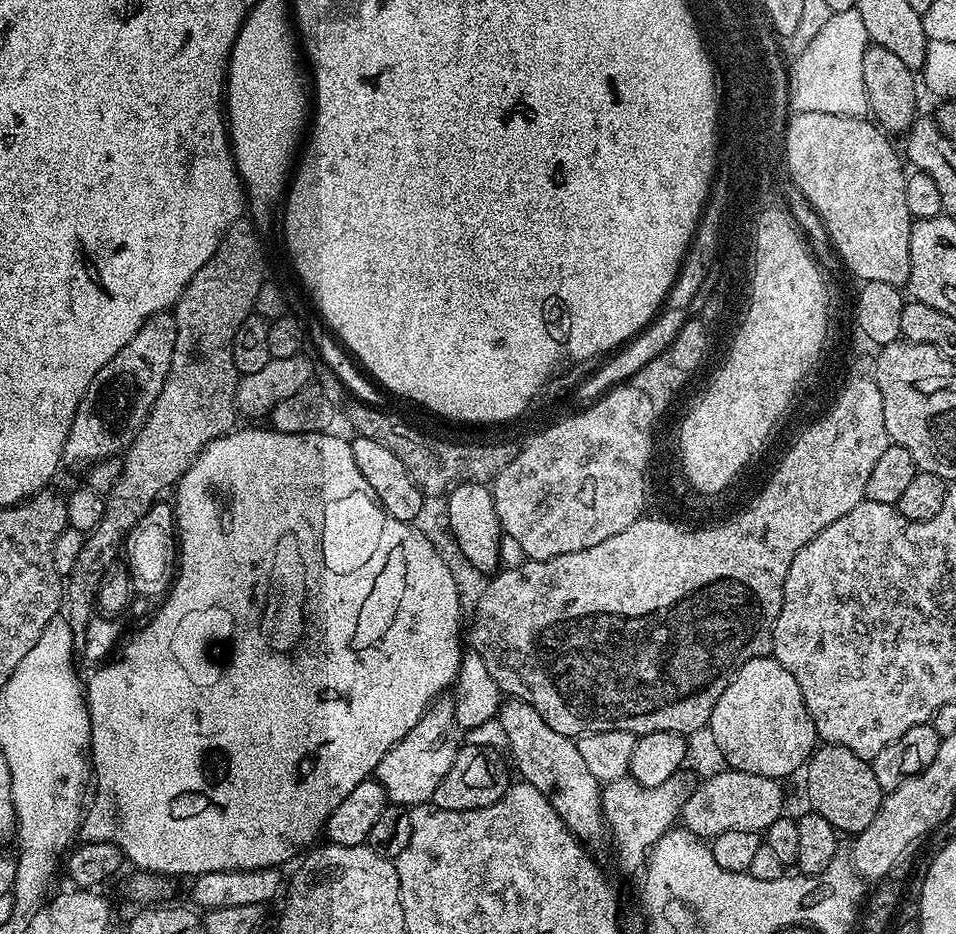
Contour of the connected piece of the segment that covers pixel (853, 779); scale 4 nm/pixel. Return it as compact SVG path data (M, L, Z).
M821 743L808 760L807 772L804 784L808 787L811 811L822 814L822 818L826 818L837 833L855 834L866 830L866 826L874 822L874 814L878 814L886 793L878 786L878 778L874 778L869 761L854 754L854 750L846 750L846 746Z

